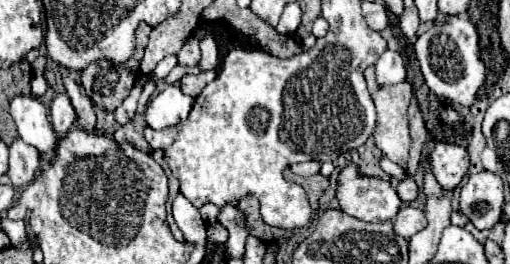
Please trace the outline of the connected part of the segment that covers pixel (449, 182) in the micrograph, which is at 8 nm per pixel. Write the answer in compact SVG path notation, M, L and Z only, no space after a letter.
M437 142L431 150L431 166L437 182L445 188L455 188L461 184L469 168L469 154L465 146Z

